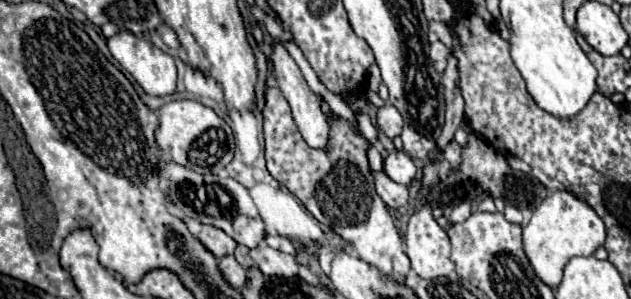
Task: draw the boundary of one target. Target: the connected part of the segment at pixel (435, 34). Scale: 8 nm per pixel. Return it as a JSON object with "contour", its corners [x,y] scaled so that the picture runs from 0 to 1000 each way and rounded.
{"contour":[[[685,74],[685,80],[681,80],[678,134],[681,134],[681,147],[685,147],[685,140],[691,140],[691,134],[697,134],[697,140],[704,140],[704,147],[707,147],[713,164],[719,164],[726,151],[724,134],[716,127],[715,114],[710,114],[707,84],[694,80],[694,74]]]}

